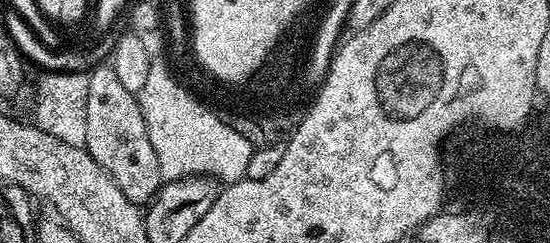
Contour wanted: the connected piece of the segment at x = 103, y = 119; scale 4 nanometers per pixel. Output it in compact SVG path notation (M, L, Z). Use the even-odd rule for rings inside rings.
M108 65L91 68L86 76L88 101L85 105L85 133L82 142L88 153L109 173L113 185L136 205L146 205L155 198L165 180L153 141L149 141L149 129L145 129L145 117L141 113L138 94L130 91L119 80L119 75Z

